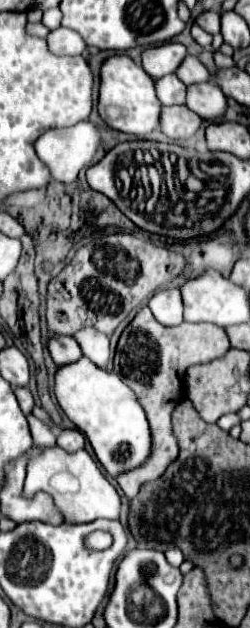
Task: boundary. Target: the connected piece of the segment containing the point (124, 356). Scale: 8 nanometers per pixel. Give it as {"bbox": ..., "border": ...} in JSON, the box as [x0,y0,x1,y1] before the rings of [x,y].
{"bbox":[113,307,231,499],"border":[[[143,307],[135,319],[123,331],[117,353],[115,353],[115,367],[113,371],[135,391],[139,403],[145,407],[151,431],[153,431],[153,455],[145,465],[135,471],[121,473],[117,477],[119,487],[127,495],[127,499],[135,499],[139,489],[153,479],[159,479],[165,469],[177,459],[179,445],[173,433],[171,413],[177,407],[179,399],[183,397],[183,379],[185,371],[191,365],[209,363],[217,357],[223,357],[231,349],[229,335],[225,329],[211,325],[211,323],[181,323],[177,327],[163,327],[149,307]]]}

